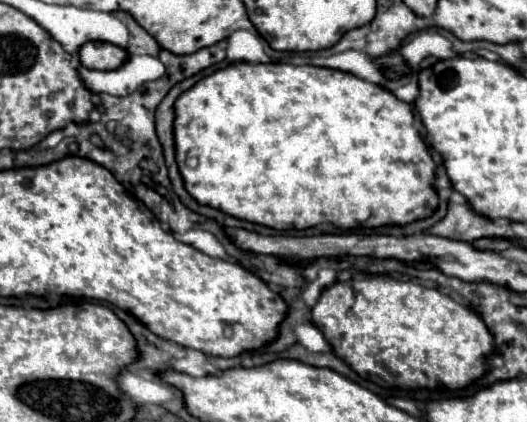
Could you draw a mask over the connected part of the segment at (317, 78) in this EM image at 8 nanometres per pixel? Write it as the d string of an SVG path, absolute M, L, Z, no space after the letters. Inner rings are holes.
M237 63L229 65L221 71L215 71L203 77L197 85L187 89L177 99L177 117L173 121L173 135L177 145L177 165L179 173L185 181L187 193L201 205L215 207L223 213L229 213L237 219L245 219L251 223L267 225L273 229L307 229L319 223L333 223L341 229L355 229L355 227L381 227L381 225L407 225L411 221L429 217L437 205L437 193L433 187L435 177L435 161L427 153L423 139L419 137L417 129L413 127L413 111L407 103L399 101L391 91L381 85L363 81L351 73L327 69L327 67L313 67L313 65L283 65L283 63L269 63L269 65L251 65L251 63ZM195 157L197 165L189 167L187 159Z

